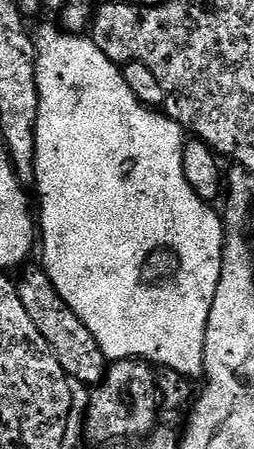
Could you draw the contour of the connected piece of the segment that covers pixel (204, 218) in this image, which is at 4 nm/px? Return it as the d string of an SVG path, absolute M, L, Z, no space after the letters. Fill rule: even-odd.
M39 26L33 30L33 41L35 44L35 75L37 76L37 92L39 93L39 111L37 112L37 120L35 121L35 180L34 189L39 189L39 202L37 198L37 226L41 231L41 250L43 246L43 262L42 269L46 270L49 280L53 280L53 284L57 288L57 292L61 296L61 300L65 300L65 304L69 308L73 308L73 312L77 312L77 316L81 320L81 324L85 324L85 328L89 328L89 332L93 332L93 336L97 340L97 344L101 348L103 355L109 360L118 360L120 358L142 358L152 364L158 364L160 367L168 370L176 370L184 374L186 378L192 380L198 379L203 374L203 353L205 352L205 328L209 324L209 308L213 308L213 296L217 296L217 280L221 280L221 268L223 267L223 219L220 211L214 210L215 206L203 201L201 196L195 194L189 181L186 180L185 169L182 164L183 148L185 143L185 131L173 119L167 117L166 114L158 109L151 109L143 106L139 102L137 96L125 82L125 76L122 69L116 63L109 60L109 56L105 56L105 52L101 52L101 48L97 48L97 44L90 36L80 36L77 34L69 34L66 30L55 26Z

